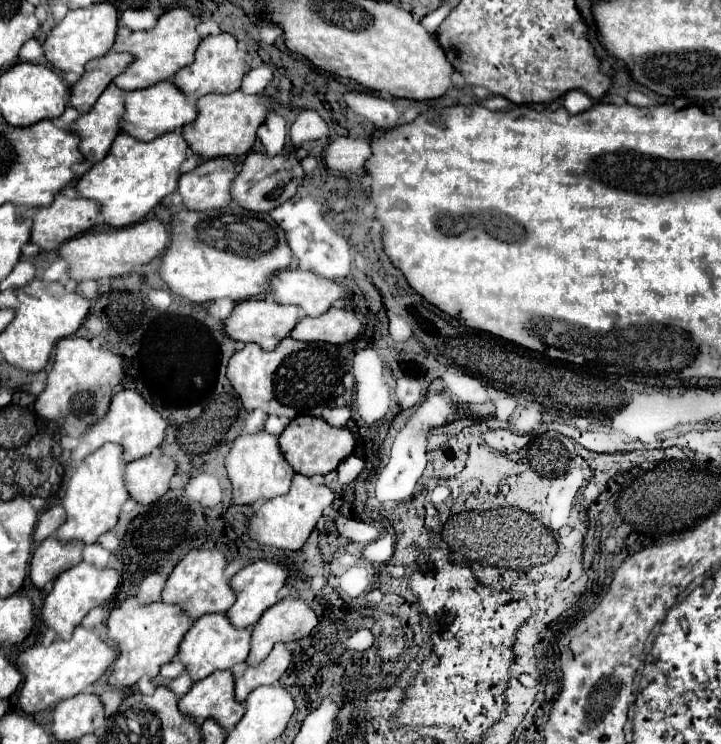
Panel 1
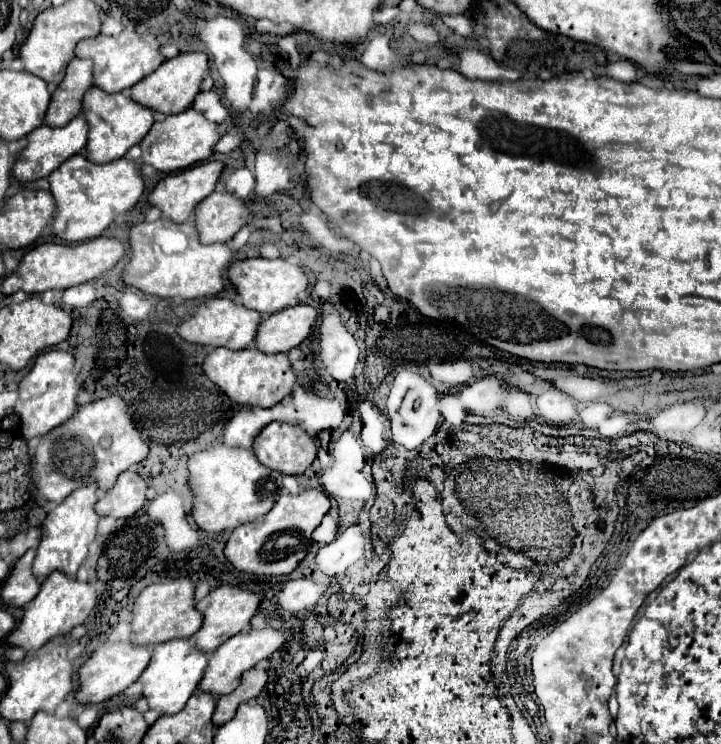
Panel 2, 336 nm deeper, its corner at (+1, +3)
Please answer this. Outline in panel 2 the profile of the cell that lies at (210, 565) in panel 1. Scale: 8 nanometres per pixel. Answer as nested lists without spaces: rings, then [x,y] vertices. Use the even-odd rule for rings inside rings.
[[[172,578],[150,584],[140,592],[132,608],[132,636],[136,644],[160,644],[176,636],[192,636],[202,626],[202,612],[196,608],[194,582],[190,578]]]

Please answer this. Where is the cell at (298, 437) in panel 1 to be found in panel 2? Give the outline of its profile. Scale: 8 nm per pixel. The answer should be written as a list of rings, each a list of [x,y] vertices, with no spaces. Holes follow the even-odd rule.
[[[286,422],[268,424],[254,440],[254,452],[262,464],[282,474],[304,474],[316,460],[314,436]]]

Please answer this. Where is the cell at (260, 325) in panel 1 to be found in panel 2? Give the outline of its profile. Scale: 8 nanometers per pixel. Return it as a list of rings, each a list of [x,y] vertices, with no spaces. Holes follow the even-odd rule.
[[[208,298],[198,306],[198,310],[184,320],[176,332],[194,344],[204,344],[204,346],[224,346],[230,350],[244,350],[254,344],[258,326],[262,322],[262,314],[256,310],[248,310],[242,304],[236,304],[228,298]]]

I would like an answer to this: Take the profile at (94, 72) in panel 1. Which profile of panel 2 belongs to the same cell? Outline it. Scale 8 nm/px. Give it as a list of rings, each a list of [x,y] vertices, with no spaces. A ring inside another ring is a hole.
[[[74,58],[68,64],[60,90],[54,90],[52,104],[48,106],[46,120],[50,126],[64,126],[82,112],[82,98],[94,86],[92,68],[92,60]]]

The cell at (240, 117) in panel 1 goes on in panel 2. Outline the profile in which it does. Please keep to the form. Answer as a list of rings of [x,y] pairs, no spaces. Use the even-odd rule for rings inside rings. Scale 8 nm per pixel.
[[[188,108],[180,114],[170,114],[160,118],[152,130],[146,134],[146,138],[140,142],[142,148],[142,164],[150,164],[156,170],[162,172],[174,172],[184,170],[196,162],[208,160],[214,152],[216,142],[220,140],[218,124],[210,122],[202,112]]]

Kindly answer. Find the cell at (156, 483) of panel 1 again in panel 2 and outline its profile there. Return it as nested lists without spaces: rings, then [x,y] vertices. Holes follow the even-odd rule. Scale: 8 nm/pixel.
[[[126,470],[118,476],[118,482],[96,502],[100,516],[130,518],[146,502],[146,480],[136,470]]]

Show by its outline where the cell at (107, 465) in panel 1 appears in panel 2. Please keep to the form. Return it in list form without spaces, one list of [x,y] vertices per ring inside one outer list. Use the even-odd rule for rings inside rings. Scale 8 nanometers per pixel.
[[[86,484],[78,490],[74,490],[64,502],[60,502],[56,508],[52,508],[41,525],[42,542],[38,546],[36,552],[36,560],[34,560],[34,574],[36,578],[46,578],[52,572],[60,570],[64,574],[74,576],[76,570],[80,568],[80,564],[84,562],[84,558],[88,556],[88,546],[96,536],[96,526],[100,516],[94,510],[94,504],[98,502],[98,484]]]

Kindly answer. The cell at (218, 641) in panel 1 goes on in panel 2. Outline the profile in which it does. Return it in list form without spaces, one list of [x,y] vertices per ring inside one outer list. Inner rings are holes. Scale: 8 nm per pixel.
[[[174,638],[174,640],[158,644],[152,650],[152,660],[150,660],[146,672],[140,676],[140,680],[144,684],[142,694],[148,700],[150,708],[158,708],[158,710],[162,710],[162,714],[180,712],[186,706],[188,698],[198,688],[198,684],[204,676],[204,670],[208,666],[208,660],[210,660],[210,654],[202,652],[196,646],[194,638]]]

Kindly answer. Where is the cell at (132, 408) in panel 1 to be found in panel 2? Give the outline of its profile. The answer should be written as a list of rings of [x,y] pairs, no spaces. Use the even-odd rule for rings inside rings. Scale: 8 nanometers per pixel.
[[[112,394],[102,400],[80,406],[72,420],[44,436],[44,440],[34,452],[32,462],[34,486],[38,494],[52,504],[60,504],[70,492],[92,480],[96,480],[100,484],[100,490],[106,492],[116,484],[116,478],[124,470],[134,464],[140,464],[146,456],[148,444],[136,430],[134,420],[128,414],[128,404],[124,402],[124,398]]]

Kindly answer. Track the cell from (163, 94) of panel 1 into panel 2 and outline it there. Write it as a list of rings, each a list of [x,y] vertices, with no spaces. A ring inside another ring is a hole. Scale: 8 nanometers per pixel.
[[[96,86],[86,92],[82,114],[90,126],[86,156],[88,156],[88,160],[94,160],[96,164],[104,164],[104,162],[112,162],[116,158],[122,158],[126,154],[126,150],[134,144],[138,144],[148,134],[152,124],[156,122],[154,110],[132,100],[132,96],[128,92],[108,94]]]

